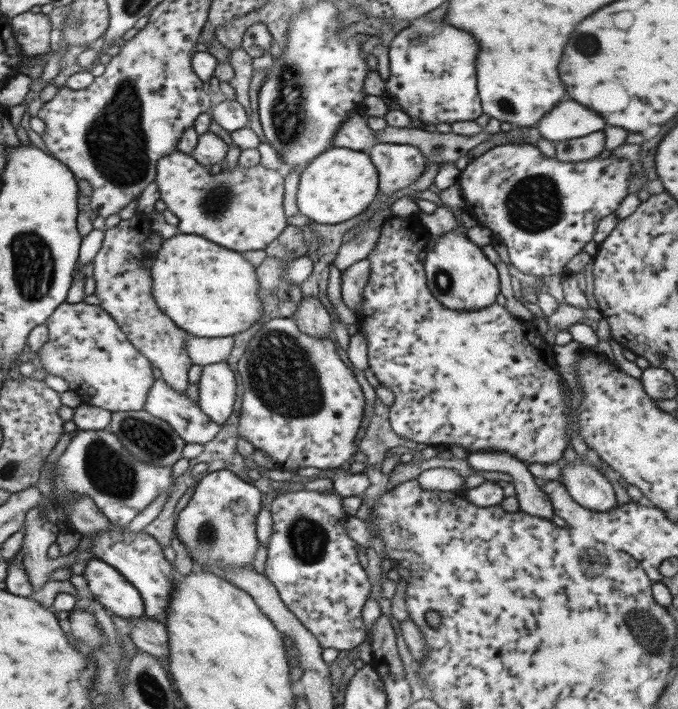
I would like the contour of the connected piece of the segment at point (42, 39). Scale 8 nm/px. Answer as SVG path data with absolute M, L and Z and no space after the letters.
M16 15L9 19L16 42L26 56L38 56L50 51L51 23L48 16Z

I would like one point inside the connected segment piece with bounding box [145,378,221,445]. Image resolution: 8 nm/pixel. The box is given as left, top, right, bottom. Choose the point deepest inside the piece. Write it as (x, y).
(174, 407)

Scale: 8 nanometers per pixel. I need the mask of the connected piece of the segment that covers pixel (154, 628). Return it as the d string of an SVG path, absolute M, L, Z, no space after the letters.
M146 614L142 619L136 619L130 637L140 650L152 654L158 660L166 660L170 656L166 625L150 619Z

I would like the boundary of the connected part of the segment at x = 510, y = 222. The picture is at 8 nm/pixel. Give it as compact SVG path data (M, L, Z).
M505 143L469 161L459 174L458 183L466 201L465 210L476 217L478 225L491 230L495 242L507 246L511 264L515 268L525 274L534 274L538 280L551 274L561 274L566 264L578 252L582 252L588 242L592 242L598 222L615 213L620 202L628 196L628 188L636 179L630 170L632 164L627 159L614 155L564 162L544 156L537 145Z

